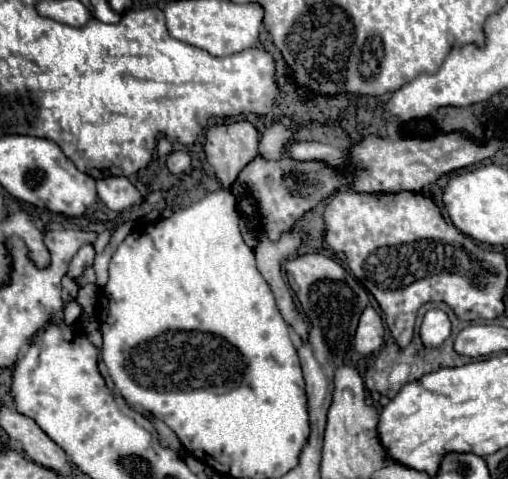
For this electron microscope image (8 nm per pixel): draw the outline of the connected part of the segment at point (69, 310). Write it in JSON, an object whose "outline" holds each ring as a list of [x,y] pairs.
{"outline":[[[72,300],[67,303],[64,308],[64,322],[65,324],[72,325],[74,324],[82,314],[82,308],[77,303],[76,300]]]}

